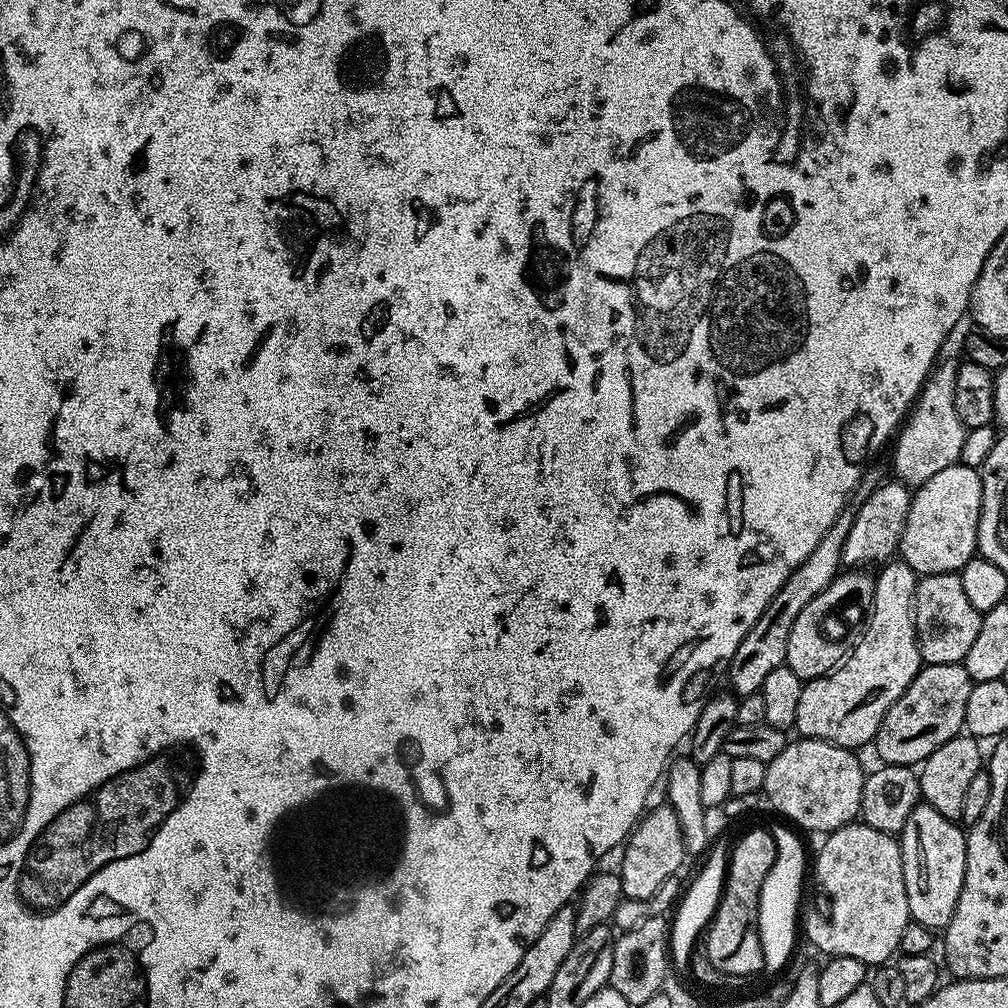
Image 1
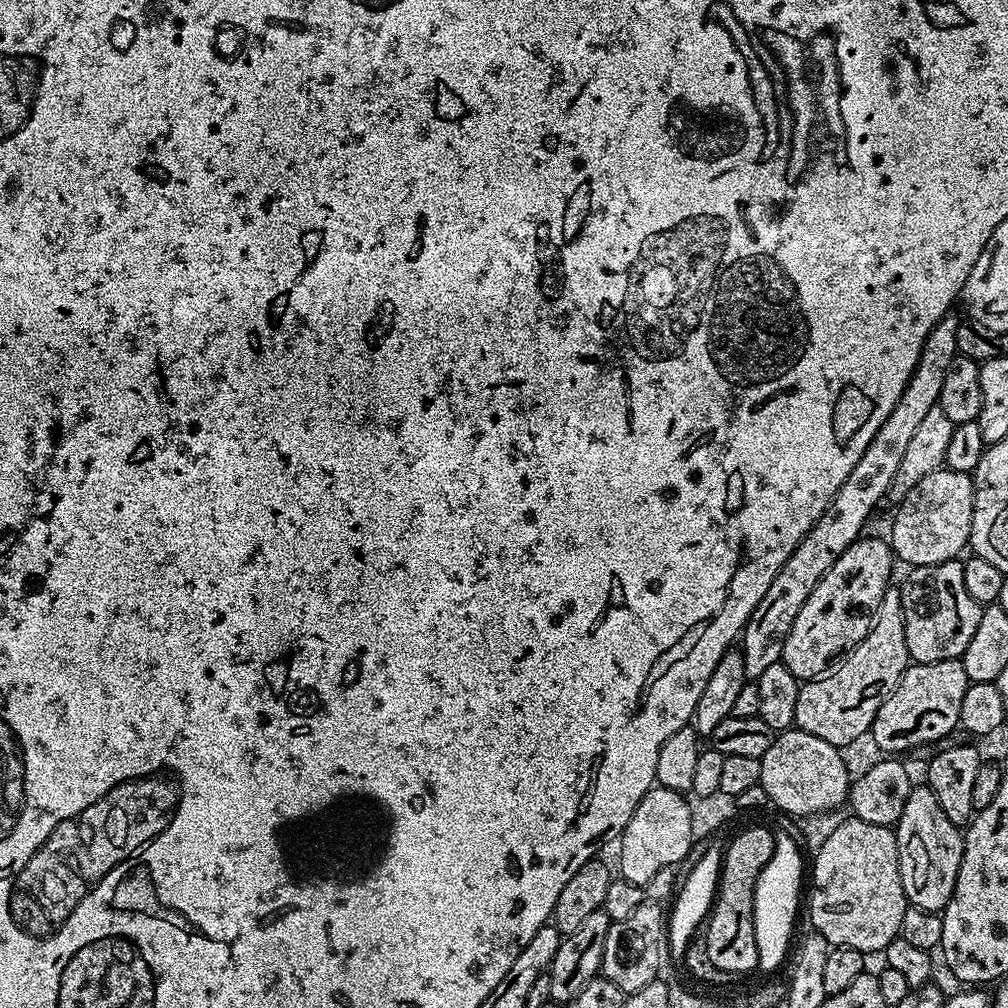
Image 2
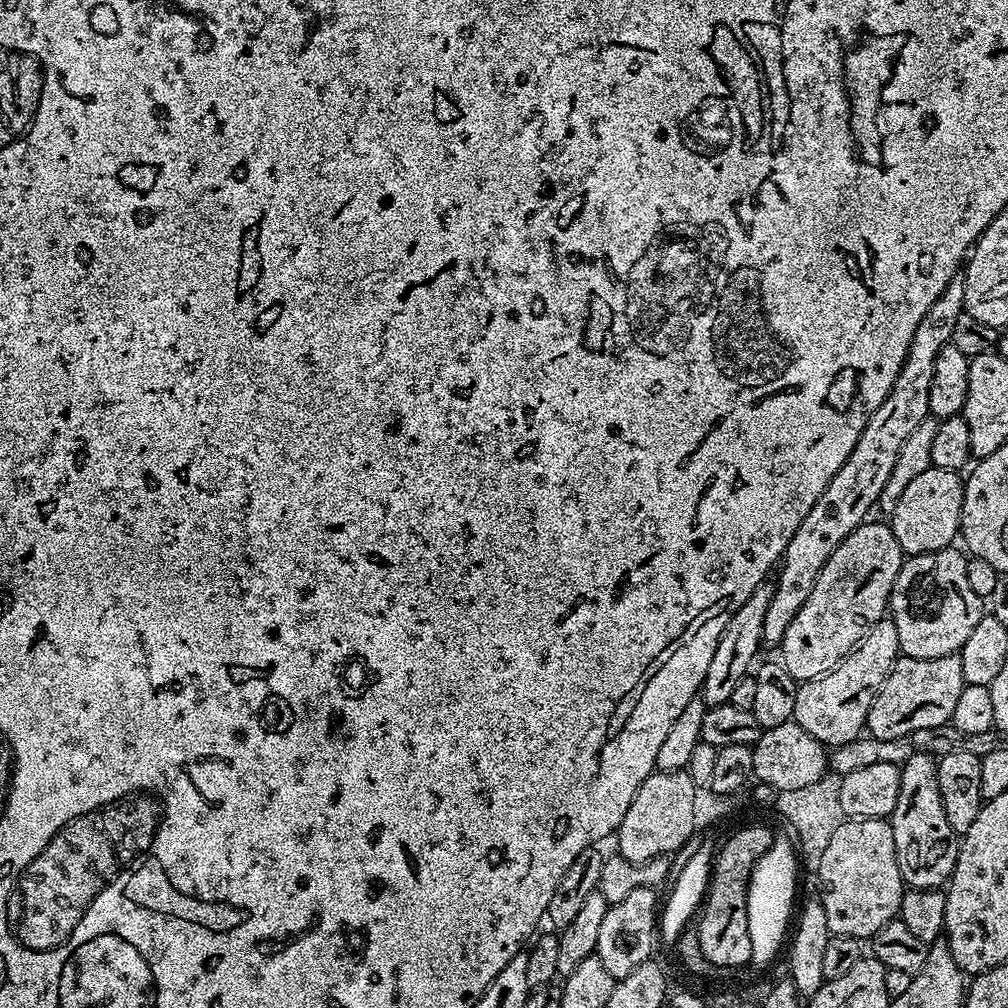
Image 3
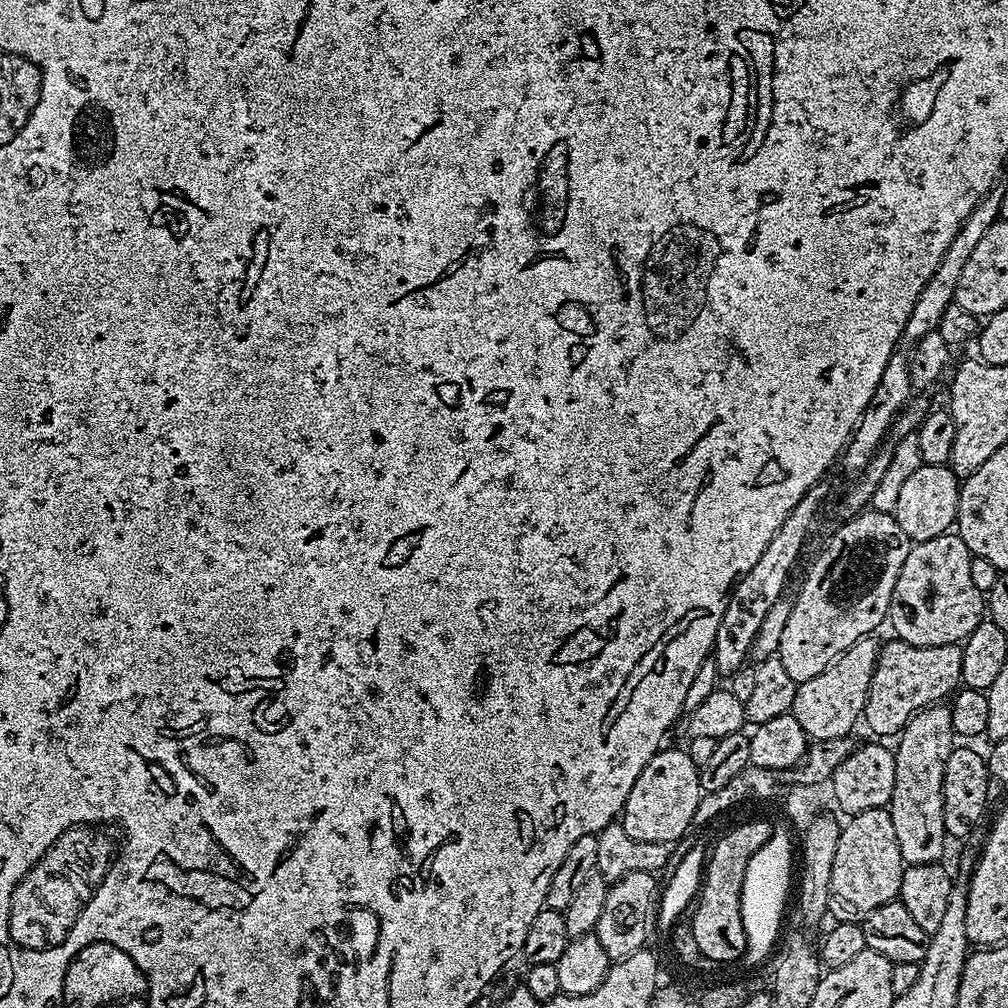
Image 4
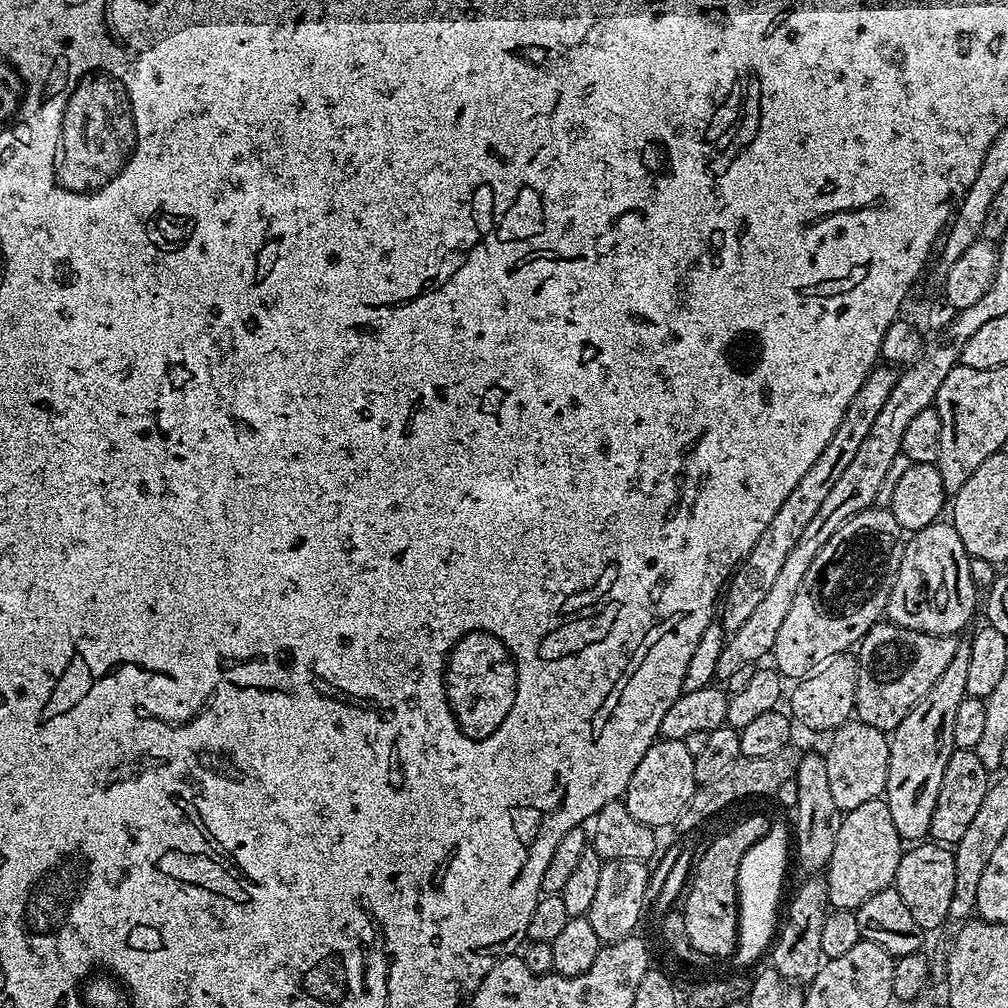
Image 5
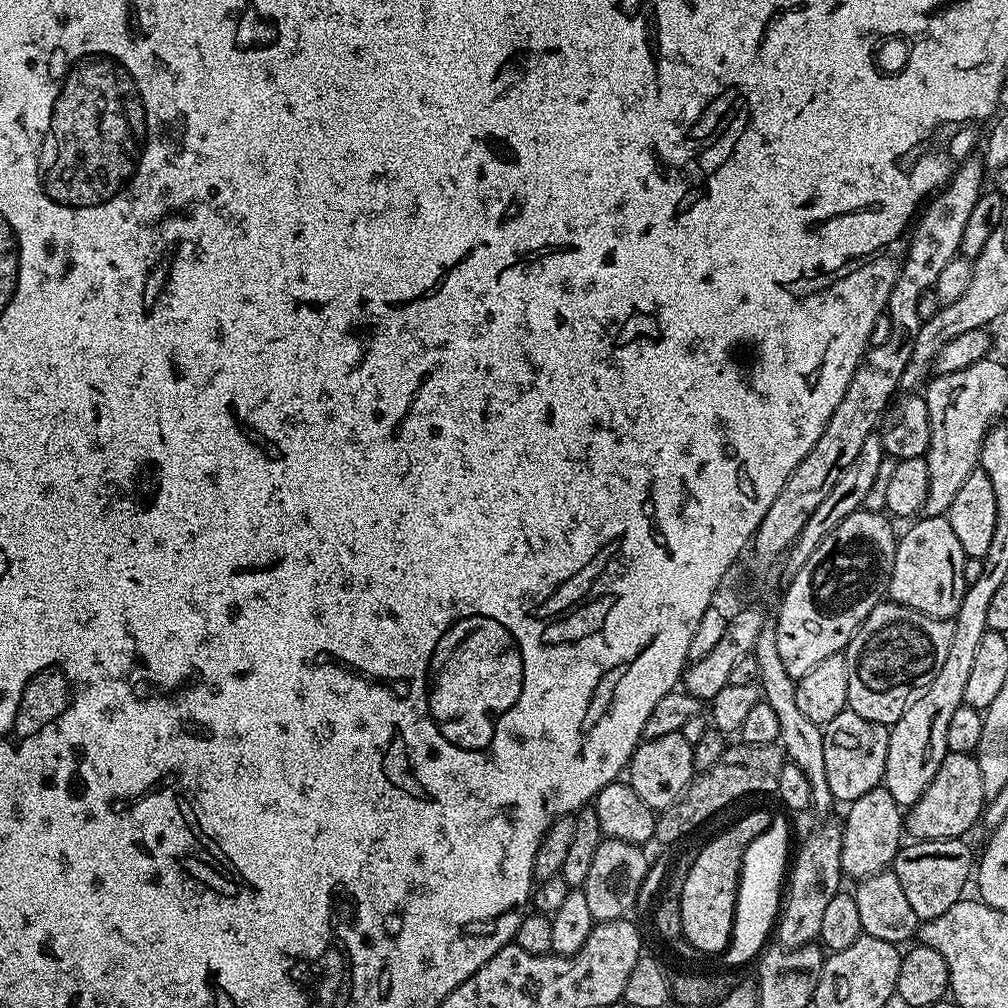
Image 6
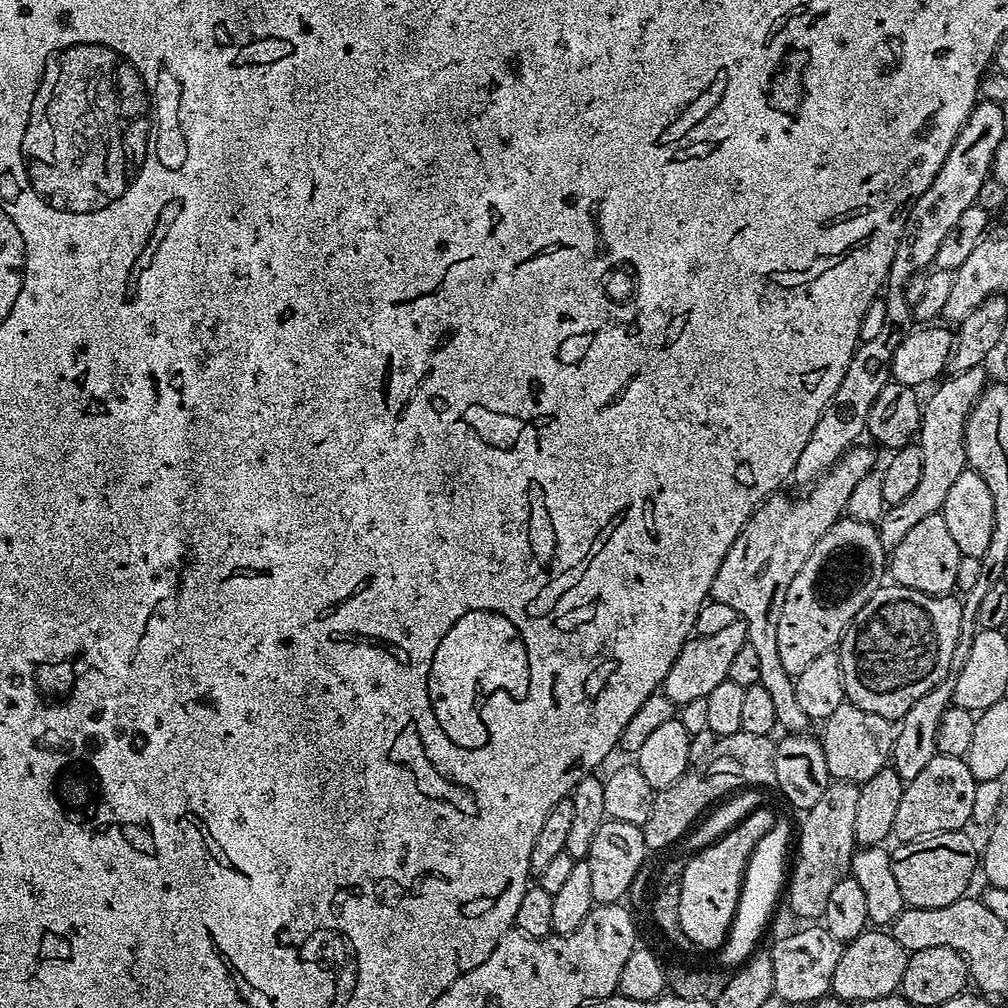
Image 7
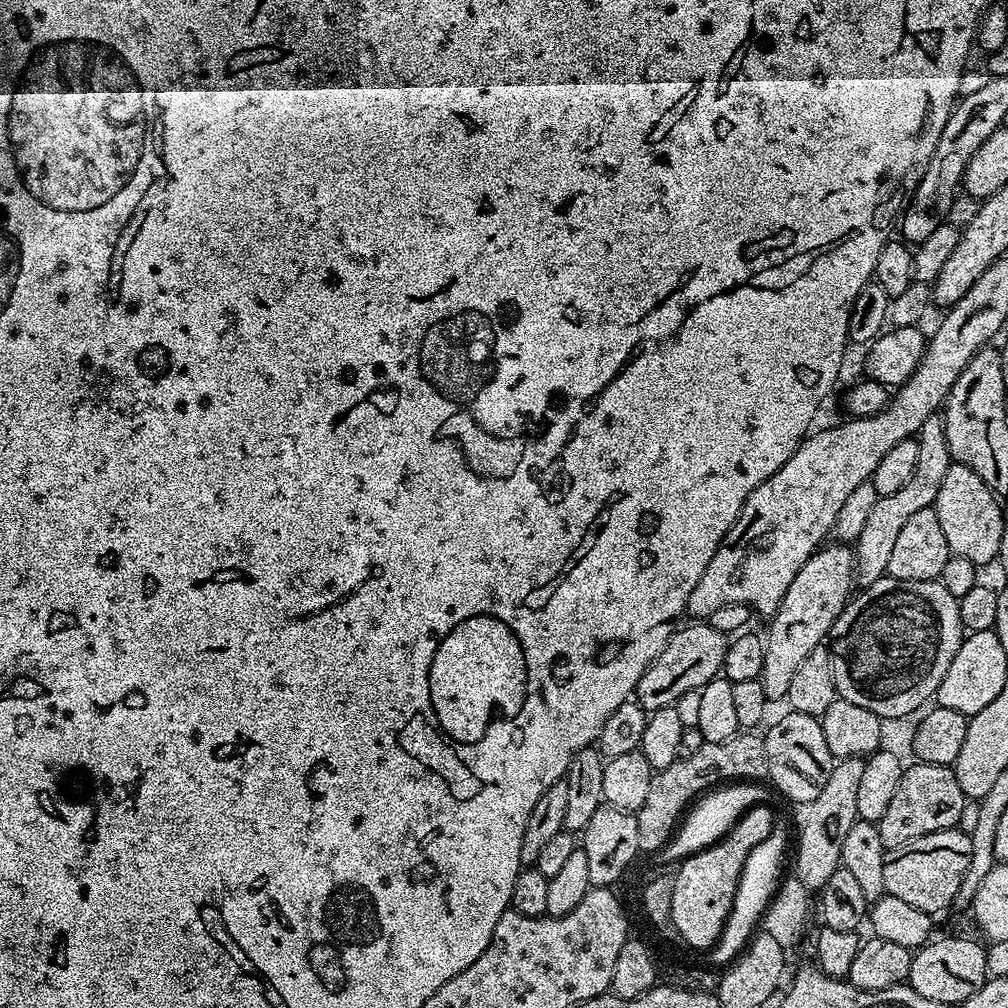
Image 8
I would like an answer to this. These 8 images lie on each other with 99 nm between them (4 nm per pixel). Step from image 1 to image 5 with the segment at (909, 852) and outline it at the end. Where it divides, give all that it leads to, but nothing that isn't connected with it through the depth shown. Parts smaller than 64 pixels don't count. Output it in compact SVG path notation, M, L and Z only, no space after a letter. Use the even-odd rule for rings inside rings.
M957 643L954 658L950 658L950 666L942 670L942 678L930 686L927 694L912 707L910 714L906 714L906 718L902 718L900 725L890 733L884 796L901 841L920 842L930 833L934 806L938 806L938 790L942 790L942 774L946 774L946 762L950 762L950 754L956 748L954 717L958 705L968 695L966 677L970 667L970 648L971 643Z

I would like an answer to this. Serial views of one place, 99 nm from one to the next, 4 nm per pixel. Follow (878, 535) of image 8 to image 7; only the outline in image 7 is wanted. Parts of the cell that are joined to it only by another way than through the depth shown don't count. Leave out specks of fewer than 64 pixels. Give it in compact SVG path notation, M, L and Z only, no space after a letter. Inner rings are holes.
M978 367L957 372L949 377L949 380L941 379L931 389L932 397L929 400L925 399L922 404L918 433L918 443L922 450L922 474L918 477L918 486L904 501L885 507L880 516L878 531L880 542L886 550L896 548L898 542L906 538L909 530L918 522L922 522L922 518L930 518L930 514L940 512L946 502L946 493L950 491L950 485L958 479L958 474L966 470L964 423L968 421L968 412L972 409L974 401L984 389L986 375L984 369Z

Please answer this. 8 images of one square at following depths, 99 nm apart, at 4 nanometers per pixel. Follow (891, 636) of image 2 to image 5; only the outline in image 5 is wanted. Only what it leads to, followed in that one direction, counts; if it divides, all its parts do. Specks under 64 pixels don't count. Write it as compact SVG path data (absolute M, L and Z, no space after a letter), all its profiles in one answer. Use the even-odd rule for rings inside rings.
M851 651L840 652L830 658L815 672L795 681L792 692L791 715L797 725L805 724L812 732L831 734L849 720L856 710L856 691L858 690L858 666L856 656Z

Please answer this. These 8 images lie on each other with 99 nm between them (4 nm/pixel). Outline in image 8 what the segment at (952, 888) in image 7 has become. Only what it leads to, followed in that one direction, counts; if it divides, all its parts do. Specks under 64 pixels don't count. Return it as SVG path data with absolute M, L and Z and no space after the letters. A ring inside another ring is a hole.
M959 827L947 828L922 838L914 838L901 848L891 849L885 855L882 866L885 893L902 898L902 902L910 902L910 906L918 906L918 910L929 914L937 914L943 908L951 909L954 894L958 894L958 886L962 886L966 870L970 870L972 853L971 835L967 831L960 831Z

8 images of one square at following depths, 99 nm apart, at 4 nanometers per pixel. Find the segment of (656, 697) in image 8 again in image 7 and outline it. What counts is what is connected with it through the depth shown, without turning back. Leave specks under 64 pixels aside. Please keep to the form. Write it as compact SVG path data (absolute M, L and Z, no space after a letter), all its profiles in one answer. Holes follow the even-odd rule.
M739 618L730 626L718 630L718 634L693 635L682 646L678 658L666 674L662 685L663 696L670 698L670 702L677 706L704 699L710 694L710 690L714 690L714 686L718 686L723 680L727 680L730 674L730 666L734 663L738 650L742 650L747 638L748 625Z

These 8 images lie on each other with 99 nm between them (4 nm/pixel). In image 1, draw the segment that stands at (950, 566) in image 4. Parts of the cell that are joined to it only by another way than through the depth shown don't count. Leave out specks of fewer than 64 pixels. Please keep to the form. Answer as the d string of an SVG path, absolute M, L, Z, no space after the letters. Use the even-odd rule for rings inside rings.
M955 572L925 576L916 585L916 638L920 645L920 659L924 664L959 664L978 638L982 613L966 598L962 582Z

